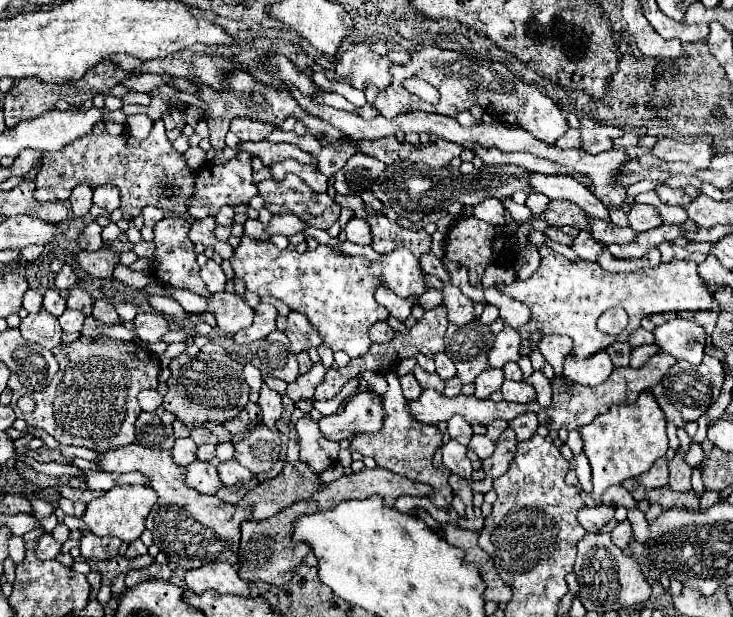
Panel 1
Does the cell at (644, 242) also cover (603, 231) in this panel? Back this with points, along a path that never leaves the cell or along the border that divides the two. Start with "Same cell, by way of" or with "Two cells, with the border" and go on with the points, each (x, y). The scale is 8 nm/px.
Two cells, with the border (606, 247), (613, 244), (631, 243), (633, 240), (636, 240), (636, 237), (639, 234)

